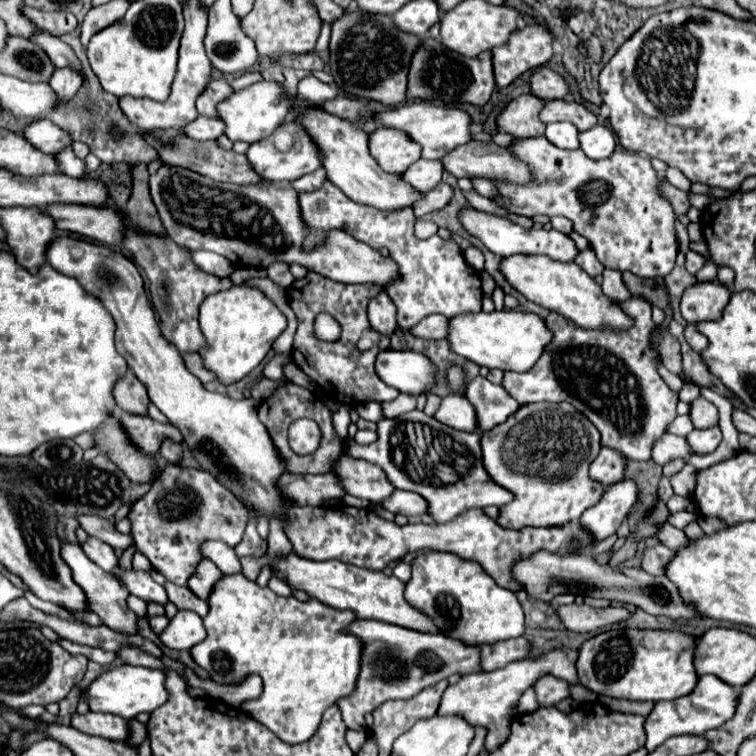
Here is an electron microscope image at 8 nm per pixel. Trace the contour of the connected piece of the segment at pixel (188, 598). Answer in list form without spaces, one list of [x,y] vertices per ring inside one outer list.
[[[165,582],[165,590],[169,594],[169,600],[177,606],[177,608],[187,608],[197,612],[199,616],[207,614],[207,602],[199,600],[187,586],[175,586],[173,582]]]

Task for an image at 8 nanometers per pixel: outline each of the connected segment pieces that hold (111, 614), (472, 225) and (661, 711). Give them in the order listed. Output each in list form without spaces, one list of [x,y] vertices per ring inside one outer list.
[[[61,542],[61,558],[67,562],[67,566],[73,572],[73,580],[85,590],[85,594],[89,594],[89,600],[93,600],[93,612],[101,616],[101,620],[113,628],[115,632],[129,632],[129,634],[137,634],[135,628],[135,612],[131,612],[125,604],[125,598],[129,596],[129,592],[115,580],[115,576],[105,576],[105,572],[101,572],[101,568],[97,568],[97,564],[93,564],[83,548],[79,544],[71,544],[71,542]]]
[[[465,208],[461,210],[461,224],[467,232],[471,232],[473,236],[477,236],[491,252],[499,254],[499,256],[513,256],[513,254],[543,254],[549,256],[551,260],[559,260],[559,262],[573,262],[579,254],[575,242],[557,230],[545,230],[545,228],[523,228],[517,226],[513,222],[509,222],[507,218],[499,218],[475,208]]]
[[[701,676],[691,694],[685,694],[671,702],[657,702],[653,706],[651,714],[645,718],[645,732],[647,732],[645,748],[649,752],[653,752],[667,738],[681,736],[681,734],[703,736],[707,730],[723,726],[733,716],[735,702],[737,702],[735,688],[729,688],[725,682],[717,680],[717,676]]]

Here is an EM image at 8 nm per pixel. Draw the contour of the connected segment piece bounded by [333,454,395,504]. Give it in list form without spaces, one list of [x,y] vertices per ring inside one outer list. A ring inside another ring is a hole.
[[[347,454],[335,460],[333,472],[337,472],[343,478],[347,494],[355,498],[365,498],[371,504],[381,504],[395,490],[379,466],[365,460],[353,460]]]

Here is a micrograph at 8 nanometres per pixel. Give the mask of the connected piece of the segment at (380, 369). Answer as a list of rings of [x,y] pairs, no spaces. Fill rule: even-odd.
[[[383,350],[377,354],[375,370],[385,384],[415,396],[429,392],[435,380],[433,364],[423,354],[411,350]]]

